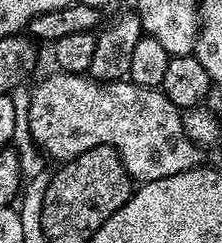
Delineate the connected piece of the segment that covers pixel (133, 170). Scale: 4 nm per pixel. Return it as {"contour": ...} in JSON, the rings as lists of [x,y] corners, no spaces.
{"contour":[[[55,71],[55,76],[42,80],[30,95],[27,122],[30,136],[38,151],[52,161],[65,162],[101,144],[112,146],[120,154],[131,181],[145,182],[168,178],[172,174],[187,172],[203,163],[203,149],[190,140],[185,132],[183,113],[156,88],[131,84],[129,79],[103,82],[77,72]]]}

